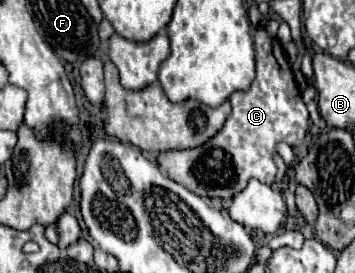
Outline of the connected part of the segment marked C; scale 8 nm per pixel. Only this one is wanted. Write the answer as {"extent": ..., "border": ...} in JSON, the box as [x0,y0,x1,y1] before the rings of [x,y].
{"extent":[156,28,308,200],"border":[[[258,28],[254,34],[256,46],[256,78],[248,92],[234,92],[230,96],[232,114],[228,116],[222,132],[194,150],[160,152],[156,162],[172,180],[186,184],[192,192],[206,200],[222,200],[240,192],[254,176],[264,184],[272,184],[276,176],[276,164],[272,154],[276,142],[284,140],[290,146],[298,146],[308,128],[308,110],[300,98],[298,86],[292,76],[292,68],[284,56],[280,42]]]}

